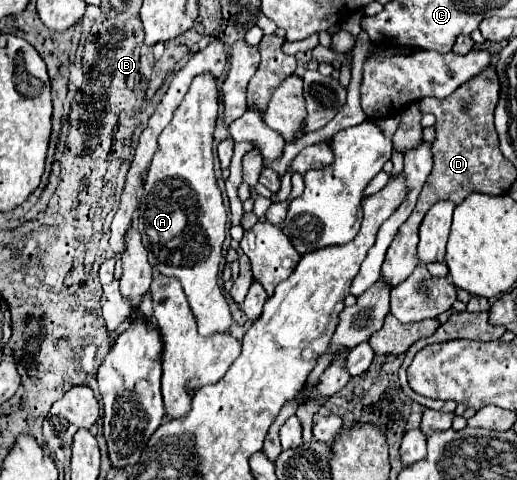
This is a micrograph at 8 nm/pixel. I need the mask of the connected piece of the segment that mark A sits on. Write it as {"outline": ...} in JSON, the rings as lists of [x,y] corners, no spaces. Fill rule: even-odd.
{"outline":[[[208,73],[196,77],[172,121],[160,133],[160,149],[144,179],[140,217],[136,221],[150,265],[182,283],[200,335],[228,333],[232,323],[228,303],[218,285],[218,265],[226,237],[226,207],[212,167],[212,131],[218,107],[216,79],[208,77]]]}

